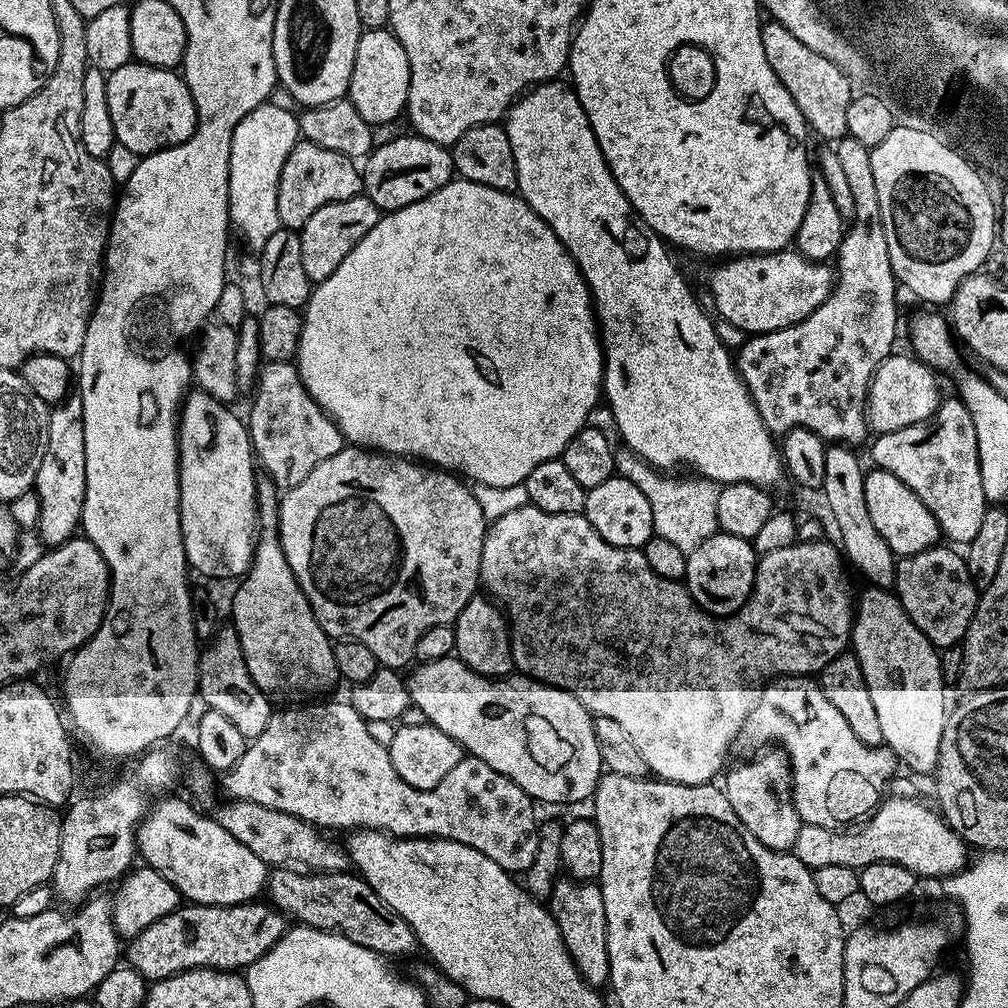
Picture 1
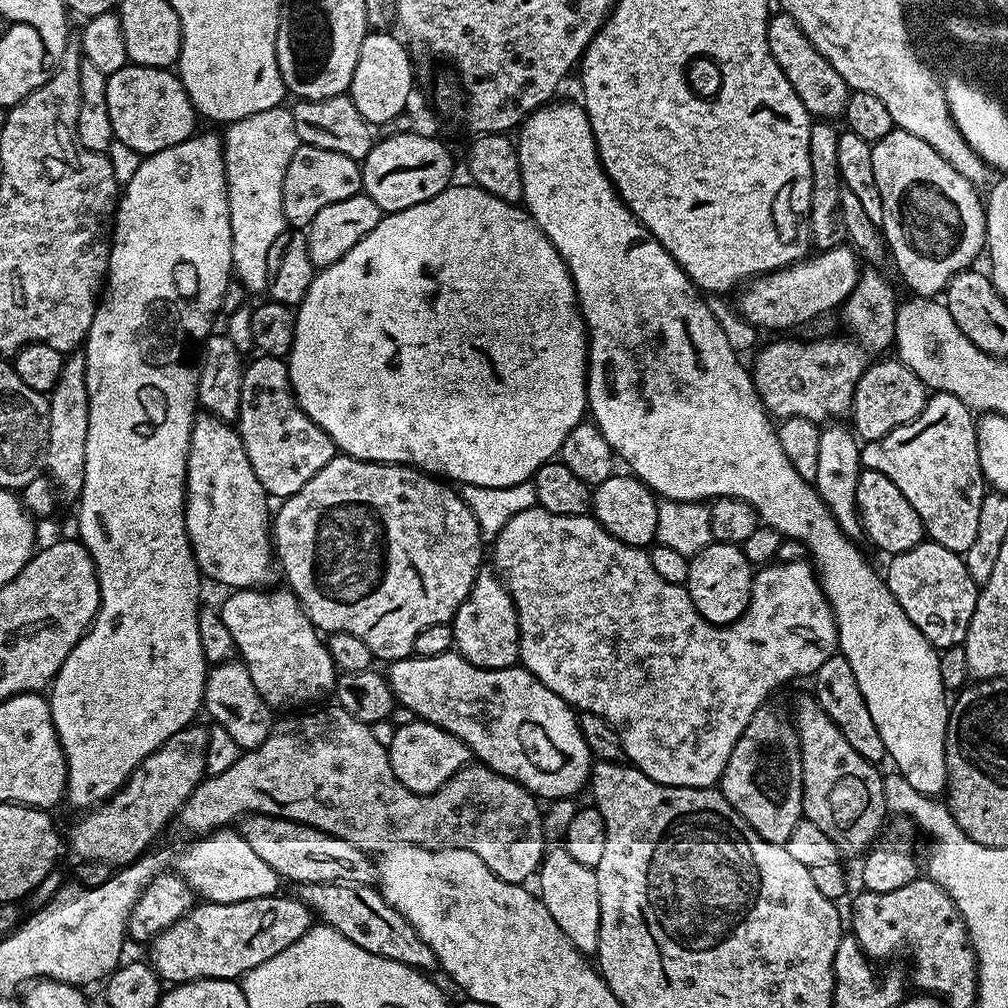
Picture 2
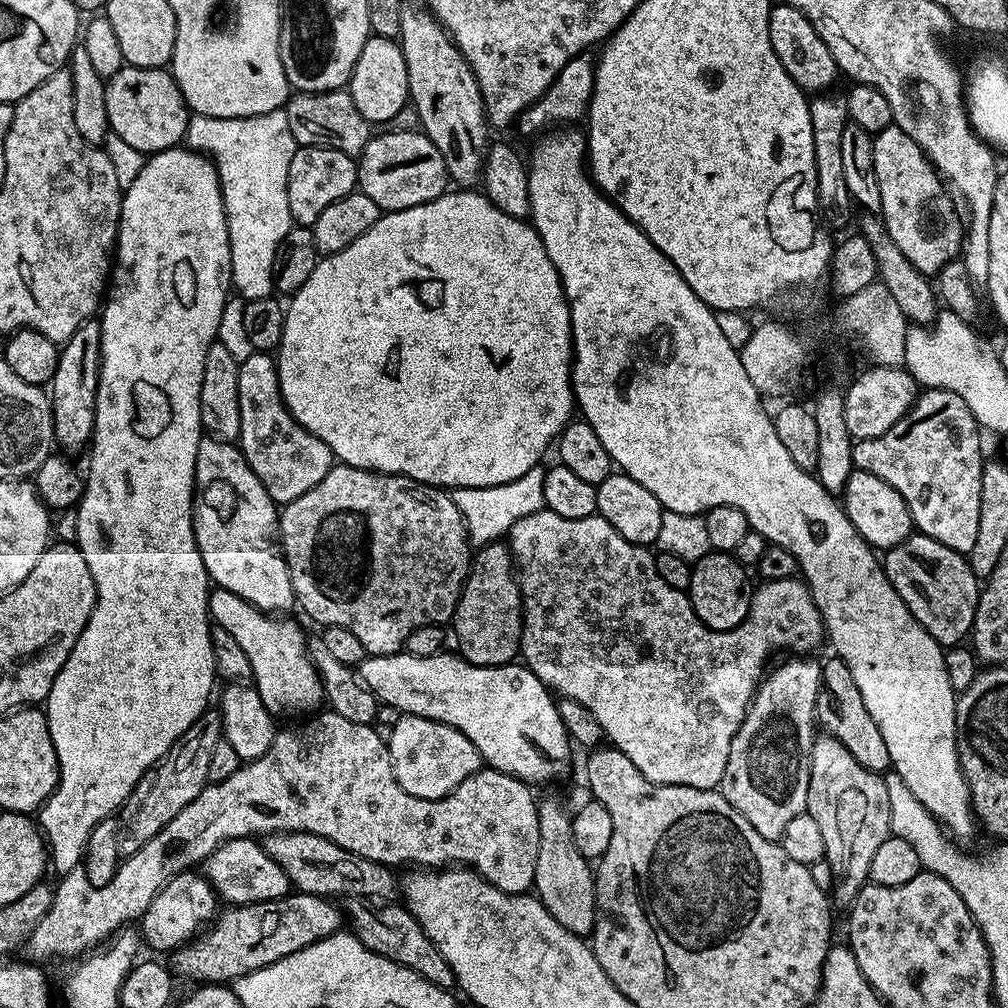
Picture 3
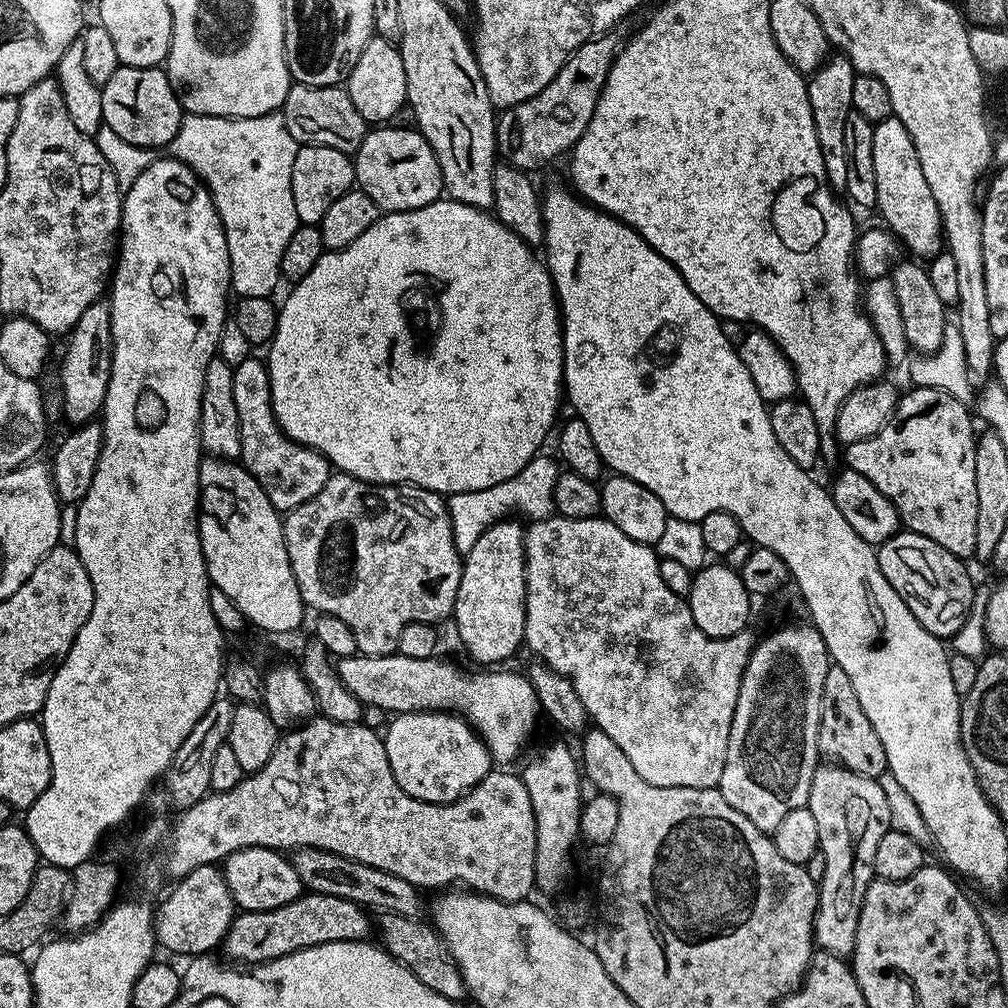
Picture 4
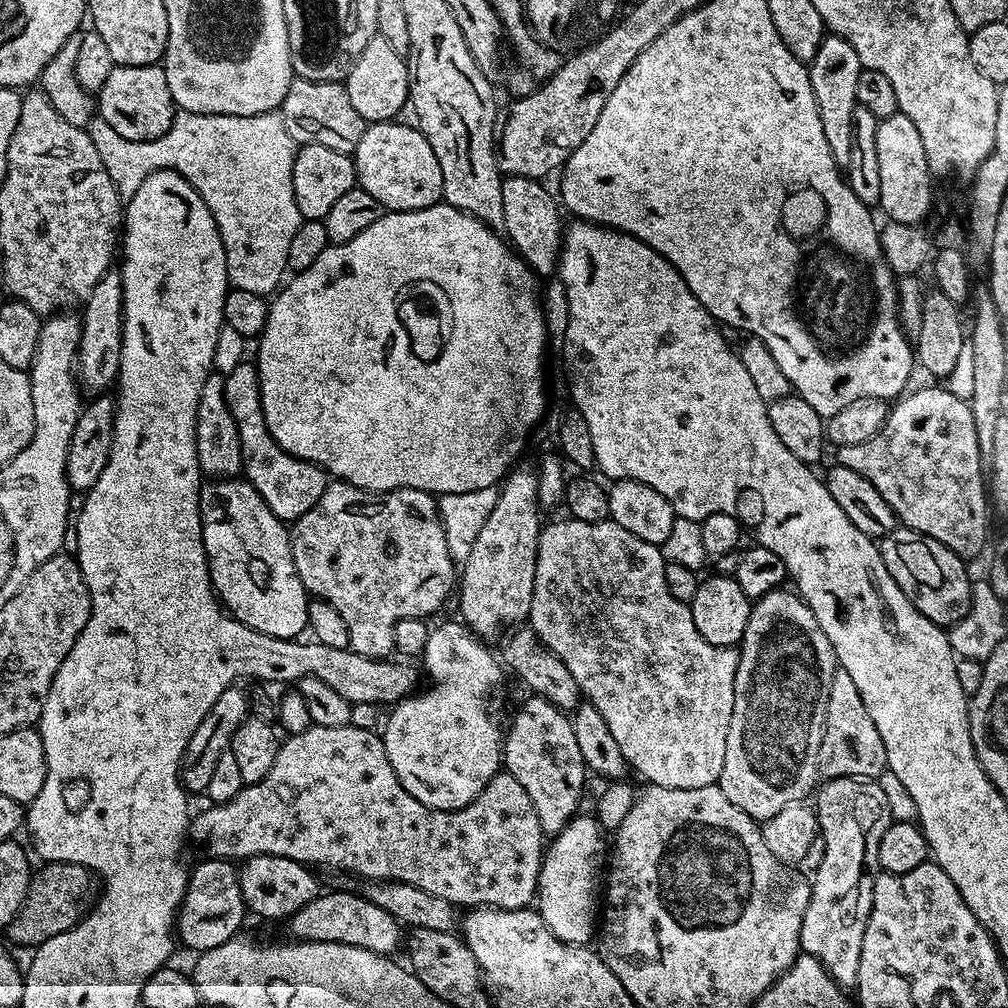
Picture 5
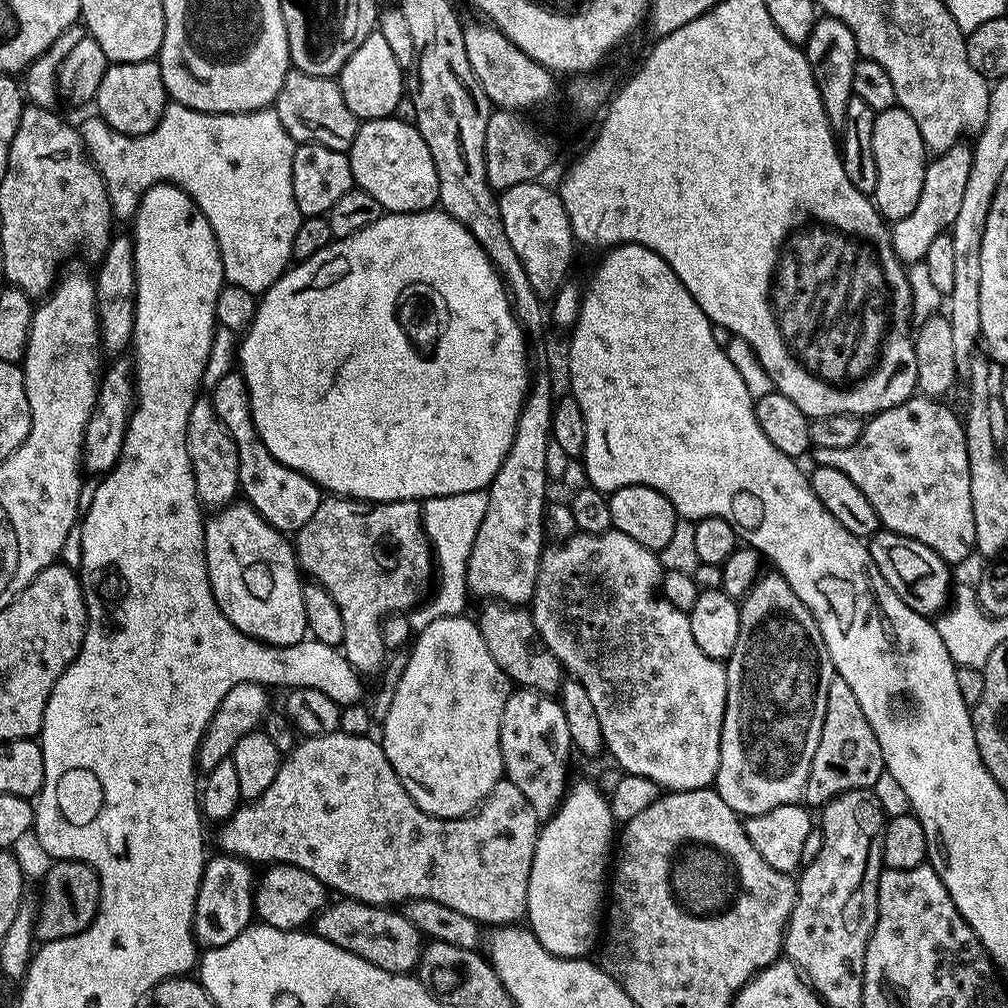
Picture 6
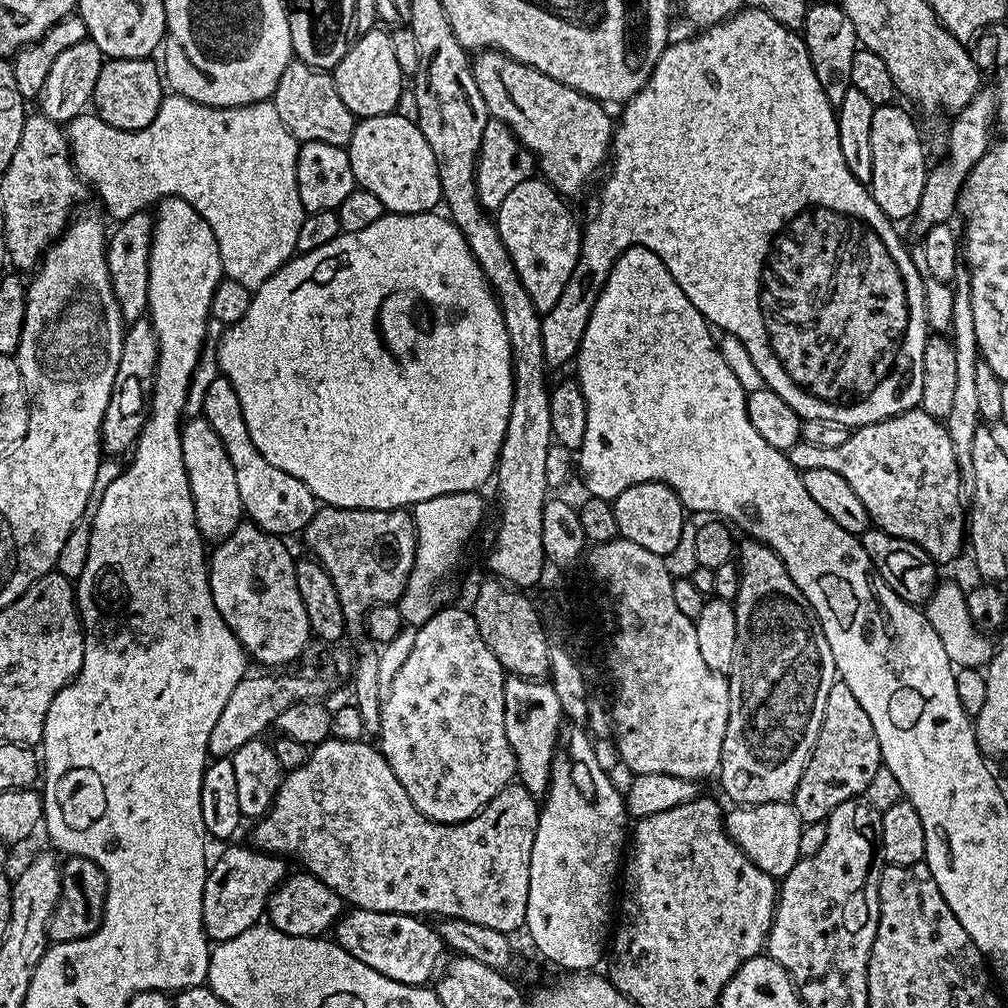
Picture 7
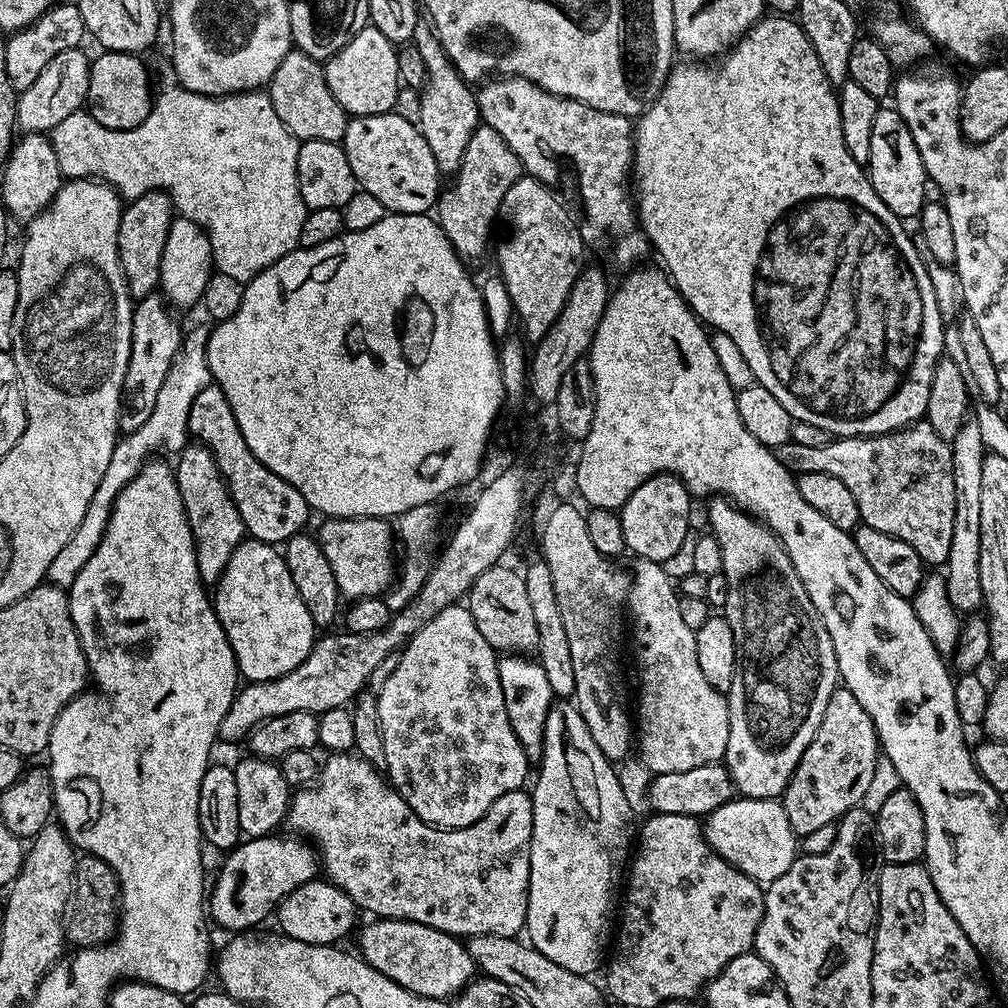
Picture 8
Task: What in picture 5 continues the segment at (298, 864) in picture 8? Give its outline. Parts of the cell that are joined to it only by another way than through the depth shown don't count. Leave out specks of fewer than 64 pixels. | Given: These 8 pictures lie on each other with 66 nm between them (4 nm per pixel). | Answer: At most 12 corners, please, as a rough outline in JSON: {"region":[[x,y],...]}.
{"region":[[237,865],[191,869],[174,932],[192,954],[233,939],[246,909]]}

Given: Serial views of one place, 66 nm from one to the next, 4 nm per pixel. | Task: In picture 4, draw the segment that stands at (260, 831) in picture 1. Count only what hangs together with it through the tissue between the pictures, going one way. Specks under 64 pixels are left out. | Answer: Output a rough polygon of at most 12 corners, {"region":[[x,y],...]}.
{"region":[[321,848],[290,859],[308,892],[419,917],[406,878]]}

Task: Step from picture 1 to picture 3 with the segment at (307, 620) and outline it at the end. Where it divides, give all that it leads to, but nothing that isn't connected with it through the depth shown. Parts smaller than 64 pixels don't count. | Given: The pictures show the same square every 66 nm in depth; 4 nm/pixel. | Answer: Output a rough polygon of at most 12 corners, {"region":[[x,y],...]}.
{"region":[[217,587],[208,614],[272,717],[325,703],[309,637]]}

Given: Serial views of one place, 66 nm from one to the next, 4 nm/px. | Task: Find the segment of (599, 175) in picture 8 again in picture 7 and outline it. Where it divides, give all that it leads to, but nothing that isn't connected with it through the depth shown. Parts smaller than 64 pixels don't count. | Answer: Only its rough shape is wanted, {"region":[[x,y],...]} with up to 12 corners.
{"region":[[477,51],[489,117],[569,194],[605,167],[601,101],[510,58]]}

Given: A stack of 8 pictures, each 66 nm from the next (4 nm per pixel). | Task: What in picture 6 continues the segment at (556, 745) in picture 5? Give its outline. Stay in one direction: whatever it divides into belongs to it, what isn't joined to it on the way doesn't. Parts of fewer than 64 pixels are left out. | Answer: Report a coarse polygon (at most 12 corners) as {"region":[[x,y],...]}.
{"region":[[509,691],[504,776],[537,820],[568,793],[574,756],[559,699]]}

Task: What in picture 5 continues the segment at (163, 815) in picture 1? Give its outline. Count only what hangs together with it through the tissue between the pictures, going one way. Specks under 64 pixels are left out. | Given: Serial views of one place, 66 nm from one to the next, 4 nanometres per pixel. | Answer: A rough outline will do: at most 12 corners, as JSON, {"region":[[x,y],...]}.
{"region":[[252,856],[238,868],[244,907],[287,921],[318,894],[307,864]]}

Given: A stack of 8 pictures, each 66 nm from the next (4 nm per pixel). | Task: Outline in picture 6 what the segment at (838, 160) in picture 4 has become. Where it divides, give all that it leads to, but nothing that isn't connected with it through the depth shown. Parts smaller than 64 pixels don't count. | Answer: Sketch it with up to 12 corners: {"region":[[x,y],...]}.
{"region":[[821,15],[803,50],[833,129],[861,59],[855,34]]}

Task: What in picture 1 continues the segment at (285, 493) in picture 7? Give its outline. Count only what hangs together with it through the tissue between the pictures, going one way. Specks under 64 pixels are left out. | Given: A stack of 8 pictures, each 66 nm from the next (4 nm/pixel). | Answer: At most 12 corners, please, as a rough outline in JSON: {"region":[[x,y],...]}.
{"region":[[261,363],[246,415],[263,475],[287,490],[346,447],[295,363]]}

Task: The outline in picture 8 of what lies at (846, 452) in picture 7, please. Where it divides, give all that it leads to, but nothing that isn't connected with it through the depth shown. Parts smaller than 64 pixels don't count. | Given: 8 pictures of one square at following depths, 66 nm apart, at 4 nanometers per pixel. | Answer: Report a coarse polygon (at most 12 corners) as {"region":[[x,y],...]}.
{"region":[[928,423],[784,444],[793,474],[834,474],[863,527],[947,565],[952,445]]}

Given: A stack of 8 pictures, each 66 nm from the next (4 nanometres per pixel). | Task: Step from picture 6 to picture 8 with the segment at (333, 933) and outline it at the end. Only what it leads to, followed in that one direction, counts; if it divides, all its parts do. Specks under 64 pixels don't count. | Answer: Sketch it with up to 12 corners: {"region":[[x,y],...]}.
{"region":[[372,918],[359,955],[419,996],[448,1002],[478,969],[463,939]]}

